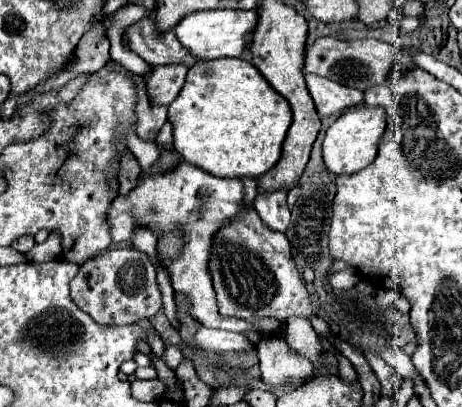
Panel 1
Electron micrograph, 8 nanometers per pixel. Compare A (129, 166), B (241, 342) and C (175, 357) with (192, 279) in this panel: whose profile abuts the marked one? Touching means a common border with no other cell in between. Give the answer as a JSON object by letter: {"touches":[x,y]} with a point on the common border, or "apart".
{"A":{"touches":[130,191]},"B":{"touches":[222,329]},"C":"apart"}

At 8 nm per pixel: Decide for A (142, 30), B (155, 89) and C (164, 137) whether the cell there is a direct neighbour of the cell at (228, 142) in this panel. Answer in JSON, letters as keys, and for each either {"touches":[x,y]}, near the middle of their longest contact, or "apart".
{"A":{"touches":[195,63]},"B":{"touches":[182,88]},"C":{"touches":[172,132]}}

